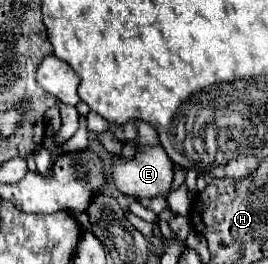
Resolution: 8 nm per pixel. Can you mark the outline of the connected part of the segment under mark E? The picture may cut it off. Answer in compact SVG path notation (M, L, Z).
M162 145L138 151L128 163L122 163L118 157L114 157L114 183L124 195L136 199L152 199L158 195L168 197L172 191L172 175L174 163L168 159Z

